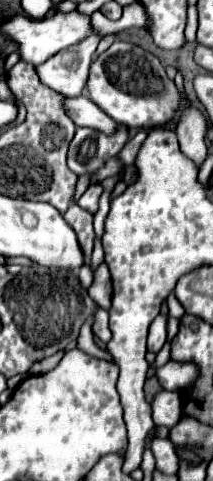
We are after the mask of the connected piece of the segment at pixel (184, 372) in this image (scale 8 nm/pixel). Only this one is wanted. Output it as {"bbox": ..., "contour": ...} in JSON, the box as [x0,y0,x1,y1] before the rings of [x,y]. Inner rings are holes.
{"bbox":[155,361,197,391],"contour":[[[169,361],[169,363],[165,363],[161,369],[157,369],[155,377],[159,379],[159,385],[161,385],[163,389],[181,391],[183,387],[187,387],[189,383],[195,381],[195,377],[197,377],[197,367],[191,365],[191,363]]]}

